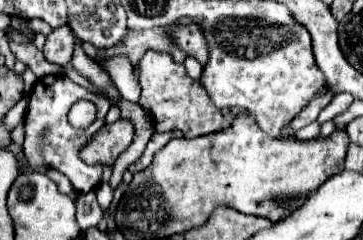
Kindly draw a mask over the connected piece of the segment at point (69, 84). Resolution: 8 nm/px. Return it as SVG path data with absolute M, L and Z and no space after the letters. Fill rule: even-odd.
M44 76L40 80L36 80L30 100L28 100L28 112L26 112L26 140L24 140L24 154L30 166L40 168L40 166L50 166L62 174L66 174L74 186L74 190L78 194L88 194L90 190L100 186L102 180L102 164L96 166L88 166L82 158L80 158L80 150L90 142L90 138L100 132L106 126L106 114L108 114L110 102L100 96L94 94L78 84L74 84L68 76ZM76 100L90 100L96 104L96 120L86 128L86 130L78 130L72 128L68 124L68 110Z

